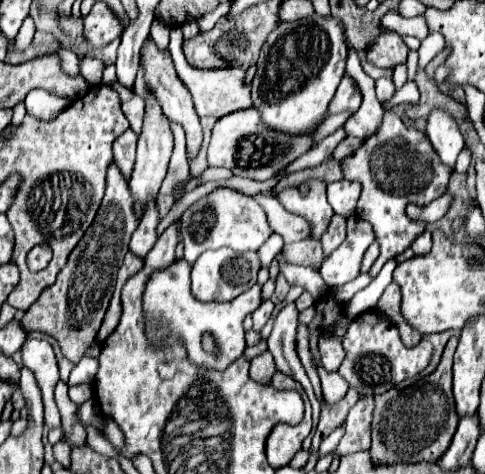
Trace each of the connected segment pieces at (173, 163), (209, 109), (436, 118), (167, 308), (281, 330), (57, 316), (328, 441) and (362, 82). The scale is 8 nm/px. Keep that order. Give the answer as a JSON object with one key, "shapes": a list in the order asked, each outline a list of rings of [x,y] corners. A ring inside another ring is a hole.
{"shapes":[[[[170,122],[170,128],[172,128],[172,134],[174,134],[174,152],[172,152],[172,158],[170,158],[170,170],[164,178],[164,184],[162,184],[162,194],[172,194],[172,184],[176,180],[186,180],[190,176],[190,170],[188,170],[188,162],[186,162],[186,134],[184,134],[184,128],[176,122]]],[[[172,28],[170,32],[170,54],[176,66],[176,72],[180,76],[180,80],[184,82],[184,86],[190,90],[192,98],[194,98],[194,108],[200,116],[214,116],[220,118],[240,110],[240,108],[250,108],[252,100],[250,100],[250,84],[244,82],[244,70],[242,68],[212,68],[212,70],[200,70],[188,64],[186,56],[184,56],[184,36],[180,28]]],[[[434,110],[428,118],[426,136],[432,142],[442,164],[454,168],[456,158],[464,148],[464,138],[458,130],[458,124],[444,110]]],[[[174,260],[168,268],[158,268],[150,274],[146,286],[144,286],[144,322],[146,322],[146,338],[152,342],[152,346],[160,346],[160,342],[168,338],[176,338],[184,344],[188,360],[196,364],[198,368],[214,368],[224,370],[232,360],[238,360],[246,348],[244,328],[242,320],[246,314],[252,314],[260,306],[260,290],[262,286],[254,284],[248,292],[240,294],[238,298],[230,302],[198,302],[190,294],[190,264],[186,260]],[[212,332],[220,344],[220,356],[206,354],[202,350],[202,334]]],[[[290,302],[284,308],[280,308],[278,314],[276,314],[272,334],[268,336],[268,350],[274,356],[276,368],[282,374],[292,376],[294,380],[298,380],[308,394],[312,406],[313,427],[310,436],[307,436],[306,440],[302,442],[302,450],[308,450],[310,440],[314,436],[319,421],[321,404],[317,400],[314,390],[312,390],[310,378],[308,378],[308,374],[306,374],[306,370],[304,370],[304,366],[298,358],[298,352],[296,352],[296,328],[298,328],[298,310],[296,310],[294,302]]],[[[116,160],[110,162],[106,170],[106,192],[98,214],[92,226],[86,230],[82,240],[78,242],[76,250],[72,250],[68,264],[58,274],[56,282],[42,290],[38,300],[28,308],[26,316],[22,318],[22,326],[26,332],[40,330],[50,334],[62,348],[62,354],[70,362],[80,362],[84,352],[94,342],[98,328],[102,324],[104,312],[114,292],[116,272],[128,252],[128,240],[136,230],[138,220],[132,212],[132,198],[128,190],[128,180],[120,172]]],[[[340,426],[340,428],[336,428],[336,430],[334,430],[334,432],[328,436],[328,438],[324,438],[324,440],[322,440],[322,444],[320,444],[318,454],[320,454],[320,456],[330,454],[330,452],[332,452],[332,448],[336,448],[336,446],[338,446],[338,442],[340,442],[342,434],[344,434],[344,428]]],[[[350,48],[350,52],[348,52],[348,68],[346,68],[346,72],[358,82],[358,88],[362,90],[364,102],[362,102],[362,108],[358,112],[354,112],[352,118],[348,118],[342,128],[346,130],[346,136],[370,138],[382,126],[382,118],[384,118],[386,110],[378,102],[378,98],[374,94],[374,88],[372,88],[374,80],[370,76],[366,76],[366,72],[362,70],[358,52],[354,48]]]]}

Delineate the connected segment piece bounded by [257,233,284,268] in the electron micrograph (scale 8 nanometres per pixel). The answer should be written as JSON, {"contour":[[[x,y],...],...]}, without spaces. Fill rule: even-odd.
{"contour":[[[273,233],[268,240],[257,250],[261,266],[270,268],[275,256],[282,251],[284,246],[283,238]]]}

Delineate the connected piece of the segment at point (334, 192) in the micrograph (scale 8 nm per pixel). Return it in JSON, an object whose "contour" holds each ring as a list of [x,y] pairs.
{"contour":[[[338,180],[328,184],[328,202],[340,216],[350,216],[360,196],[360,184],[350,180]]]}

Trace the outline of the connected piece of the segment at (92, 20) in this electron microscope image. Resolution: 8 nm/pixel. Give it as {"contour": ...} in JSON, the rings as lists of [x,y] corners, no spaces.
{"contour":[[[96,2],[90,14],[84,18],[84,40],[88,46],[108,46],[114,38],[122,34],[122,24],[108,12],[106,4]]]}

